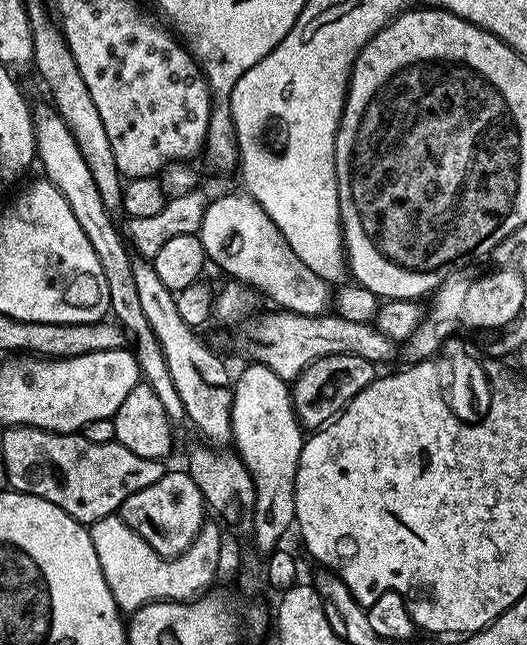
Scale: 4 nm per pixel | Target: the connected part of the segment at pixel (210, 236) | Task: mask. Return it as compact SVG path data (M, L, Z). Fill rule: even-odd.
M239 191L224 194L216 200L215 198L211 199L207 210L204 211L202 226L198 235L207 261L230 274L231 279L245 283L263 295L265 293L276 303L273 305L283 311L300 313L303 316L323 315L329 309L332 300L329 281L315 274L314 270L311 270L310 266L306 266L306 262L302 262L302 258L298 257L294 250L291 250L285 236L278 230L277 224L266 214L261 204L247 191Z

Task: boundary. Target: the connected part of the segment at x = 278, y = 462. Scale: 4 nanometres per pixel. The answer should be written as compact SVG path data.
M248 362L248 365L235 377L232 385L232 444L237 456L240 457L252 481L256 487L256 513L252 523L251 535L256 536L256 544L264 554L275 552L280 540L288 531L293 531L296 523L296 475L298 474L298 462L304 449L306 439L305 429L292 407L291 387L278 378L278 374L267 370L261 370L255 363Z

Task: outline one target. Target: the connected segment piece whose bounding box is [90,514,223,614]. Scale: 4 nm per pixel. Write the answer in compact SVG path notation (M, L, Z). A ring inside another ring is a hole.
M113 514L93 522L90 531L94 550L121 613L131 614L138 611L143 604L156 603L157 600L186 602L209 589L206 587L215 581L223 536L221 525L214 523L216 522L212 520L207 521L182 555L167 560L158 555L137 532L130 530L130 526L126 526L119 515Z

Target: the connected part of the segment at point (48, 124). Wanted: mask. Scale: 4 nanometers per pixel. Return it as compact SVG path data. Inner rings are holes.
M51 103L35 105L32 121L36 135L36 160L44 167L43 175L55 185L66 198L66 202L70 202L70 210L74 210L74 218L78 218L78 226L82 226L82 234L90 238L90 246L94 246L94 254L98 254L98 262L102 262L102 274L106 274L106 286L110 290L108 306L111 315L127 332L131 343L132 340L136 343L134 355L140 367L143 383L150 385L154 394L158 394L169 420L183 421L185 412L182 399L178 396L174 379L170 376L162 346L155 337L154 330L150 328L150 323L146 320L141 307L141 300L138 299L137 283L134 282L132 269L133 255L121 229L119 232L115 222L112 221L113 213L104 204L102 194L98 194L98 182L94 182L94 174L90 174L90 166L86 166L86 158L82 158L82 150L78 142L72 137L71 130Z

